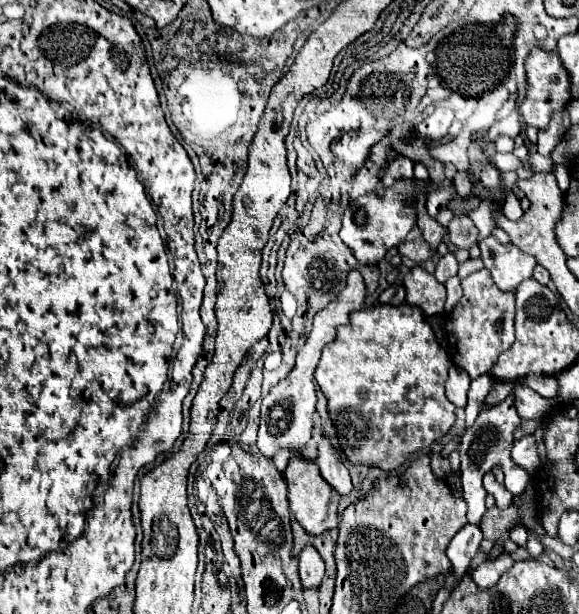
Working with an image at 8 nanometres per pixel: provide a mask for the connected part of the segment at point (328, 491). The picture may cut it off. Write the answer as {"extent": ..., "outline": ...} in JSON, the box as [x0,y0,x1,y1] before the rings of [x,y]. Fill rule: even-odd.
{"extent":[284,455,340,535],"outline":[[[296,455],[288,461],[288,467],[284,471],[284,479],[288,485],[288,503],[290,503],[290,511],[294,513],[296,521],[312,535],[320,535],[324,531],[330,531],[338,525],[338,503],[340,503],[340,495],[338,491],[334,491],[334,487],[330,487],[320,471],[314,459],[306,459],[302,455]]]}

